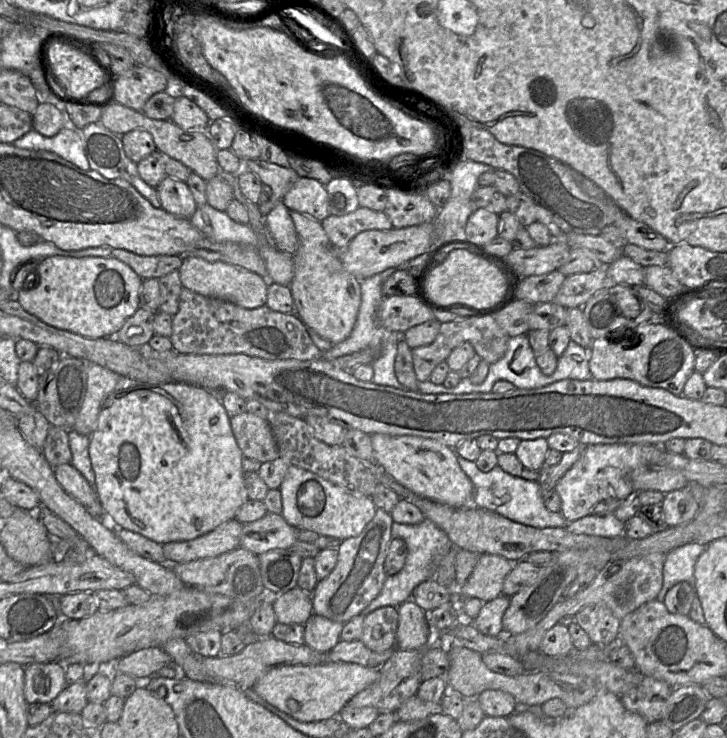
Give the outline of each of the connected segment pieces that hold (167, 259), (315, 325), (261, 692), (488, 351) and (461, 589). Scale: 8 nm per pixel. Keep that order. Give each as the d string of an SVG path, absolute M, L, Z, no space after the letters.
M113 249L111 256L128 265L143 280L159 279L178 270L182 264L180 256L139 256L123 249Z
M296 211L289 213L299 239L290 283L294 312L307 328L338 344L348 338L354 328L361 303L360 281L344 269L341 251L330 242L321 222Z
M327 661L319 665L283 665L261 677L252 689L265 701L300 722L322 722L337 717L359 692L375 683L379 668Z
M493 316L458 318L440 324L434 341L428 345L411 349L412 363L419 382L429 379L432 370L440 362L445 361L451 351L464 342L472 345L475 353L489 364L499 360L506 352L509 336L498 325Z
M482 553L471 574L462 586L457 587L459 597L479 598L483 602L503 594L503 582L517 561L503 556Z

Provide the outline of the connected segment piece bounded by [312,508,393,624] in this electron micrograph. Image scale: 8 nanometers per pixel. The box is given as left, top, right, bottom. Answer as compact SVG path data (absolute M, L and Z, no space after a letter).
M376 508L374 517L360 534L341 542L335 568L312 592L313 613L345 624L378 596L387 577L384 561L392 538L392 524L390 513Z

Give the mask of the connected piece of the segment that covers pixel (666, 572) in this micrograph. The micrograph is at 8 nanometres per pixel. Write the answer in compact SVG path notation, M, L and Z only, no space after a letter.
M691 542L691 543L684 544L682 546L679 546L677 548L674 548L668 553L666 553L664 563L663 563L663 568L662 568L662 586L660 591L658 592L656 600L663 602L666 592L673 585L681 581L685 581L685 582L692 581L693 583L694 566L699 556L705 550L705 547L706 545L700 544L698 542Z

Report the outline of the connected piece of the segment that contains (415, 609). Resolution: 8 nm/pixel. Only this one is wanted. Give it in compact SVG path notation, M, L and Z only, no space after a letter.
M409 599L398 606L396 648L403 650L424 649L434 634L427 622L426 612Z

